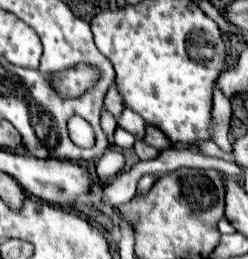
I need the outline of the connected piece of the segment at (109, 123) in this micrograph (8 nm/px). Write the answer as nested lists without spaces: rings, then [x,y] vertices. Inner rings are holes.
[[[103,112],[103,114],[101,114],[101,128],[103,128],[103,132],[111,138],[111,136],[115,134],[115,130],[117,130],[116,118],[113,118],[109,112]]]

